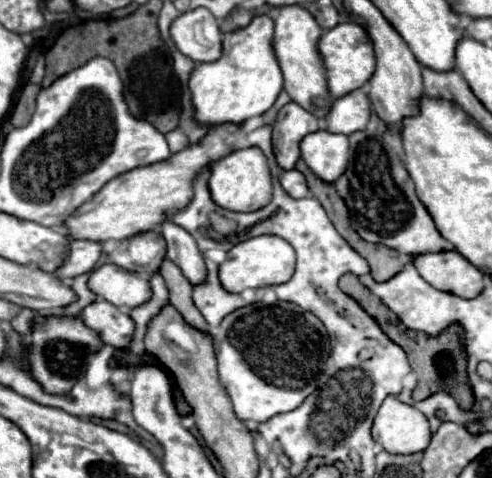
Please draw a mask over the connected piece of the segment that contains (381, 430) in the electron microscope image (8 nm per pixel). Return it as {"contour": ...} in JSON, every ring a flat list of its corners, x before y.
{"contour":[[397,397,385,399,371,429,373,439,385,451,395,455,411,455,423,451,431,441,425,415,415,407,401,403]]}

